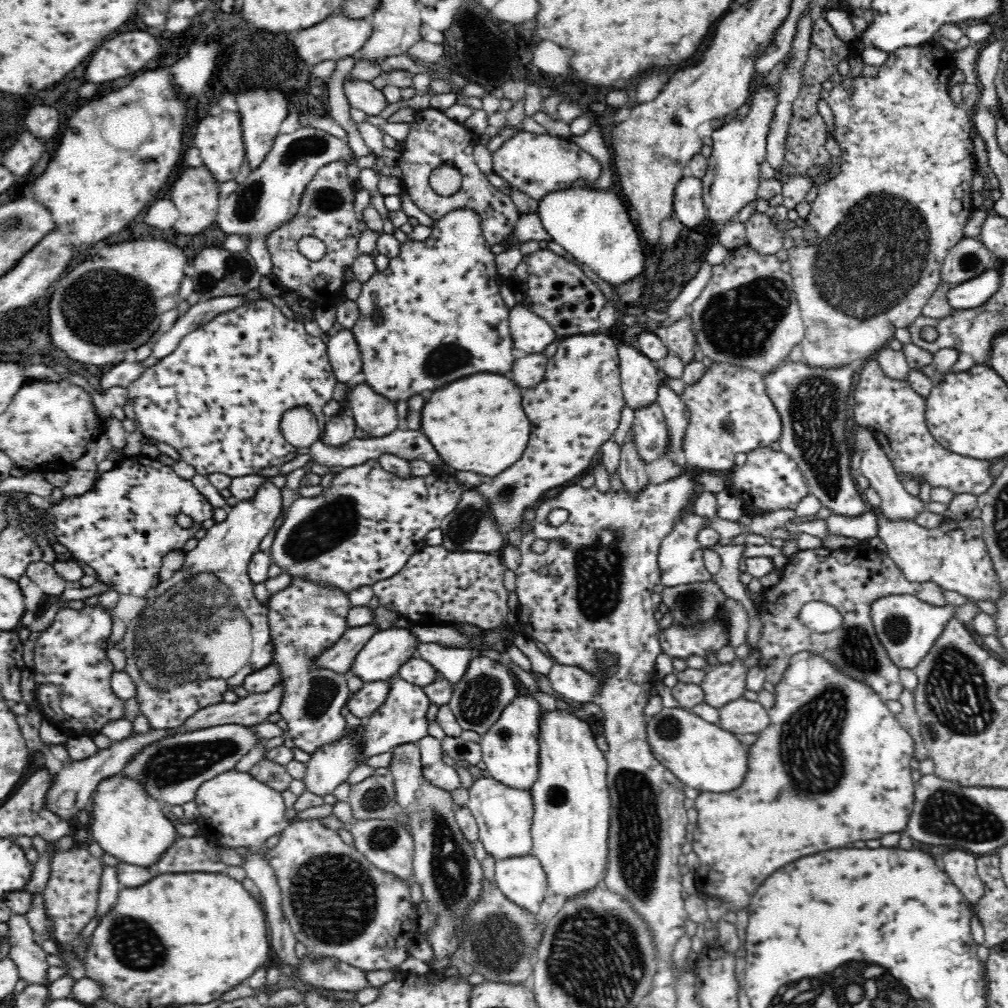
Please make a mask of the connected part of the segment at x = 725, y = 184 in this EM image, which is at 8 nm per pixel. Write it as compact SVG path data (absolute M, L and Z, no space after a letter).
M777 87L774 90L759 89L750 102L750 113L744 121L730 121L711 134L709 143L713 147L706 174L702 176L703 203L707 220L712 227L721 230L742 212L742 209L757 198L762 180L760 168L766 160L766 136L772 112L776 108Z

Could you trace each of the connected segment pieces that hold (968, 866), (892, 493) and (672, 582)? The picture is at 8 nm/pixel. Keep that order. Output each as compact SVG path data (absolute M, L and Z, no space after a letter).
M953 850L943 854L943 870L974 906L984 896L984 883L978 874L977 856L966 851Z
M860 427L856 442L858 449L862 450L862 448L865 448L865 455L861 460L858 471L869 478L870 486L878 491L878 495L882 499L879 510L883 519L891 520L891 522L916 522L916 518L926 510L928 504L934 504L934 502L952 502L954 500L956 493L945 486L933 486L930 490L929 501L920 499L920 495L910 494L897 479L897 473L894 470L892 461L886 456L880 443L869 429Z
M695 513L682 516L674 530L662 540L660 544L660 554L658 554L658 566L661 571L661 583L665 587L690 585L695 583L712 583L713 575L705 567L703 554L705 547L698 544L696 533L706 526L706 521L712 518L705 518Z

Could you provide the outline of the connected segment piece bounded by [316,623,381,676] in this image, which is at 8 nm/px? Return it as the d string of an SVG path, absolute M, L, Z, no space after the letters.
M374 623L348 628L343 638L330 651L316 660L316 665L348 676L358 654L380 631L380 627Z

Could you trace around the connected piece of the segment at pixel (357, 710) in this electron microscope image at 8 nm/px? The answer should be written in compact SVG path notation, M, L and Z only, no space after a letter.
M387 680L364 683L362 689L347 702L345 712L356 718L370 718L382 706L388 694Z

